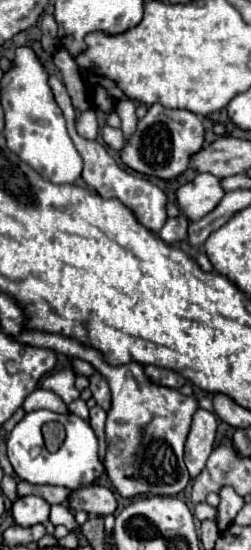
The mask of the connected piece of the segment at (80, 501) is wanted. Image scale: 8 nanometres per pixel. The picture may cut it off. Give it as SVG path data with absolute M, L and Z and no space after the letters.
M86 486L80 490L74 490L70 496L70 508L72 510L84 510L88 514L108 516L114 514L118 508L118 500L112 488L106 486Z

